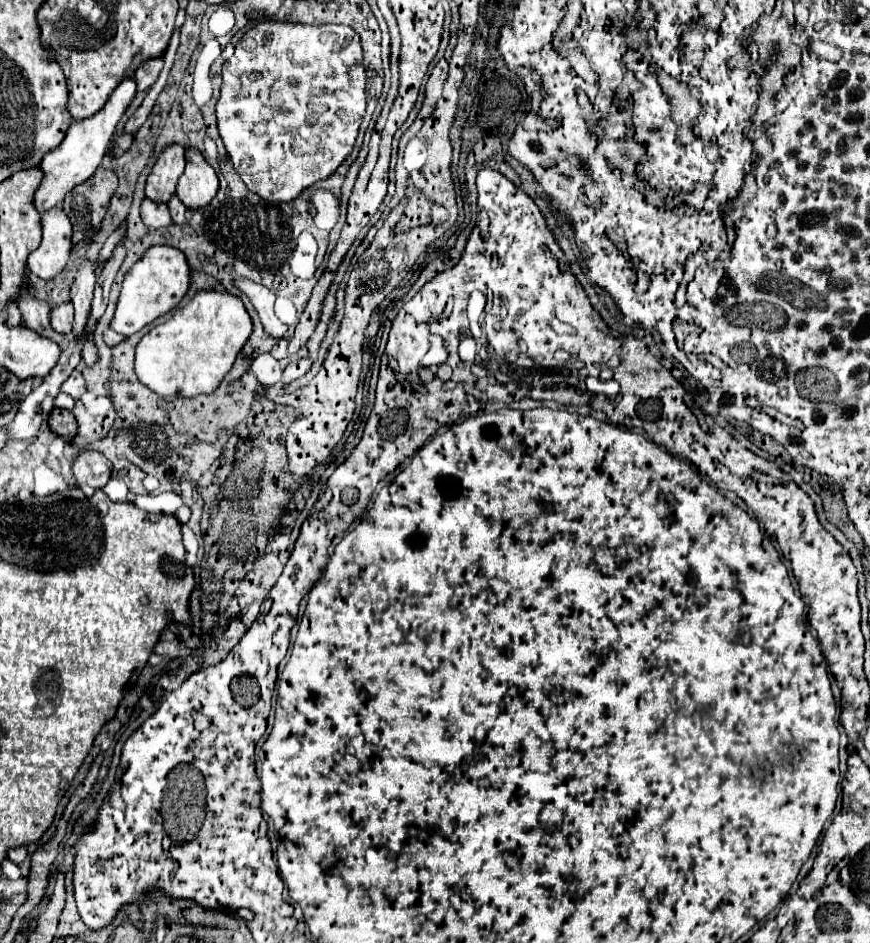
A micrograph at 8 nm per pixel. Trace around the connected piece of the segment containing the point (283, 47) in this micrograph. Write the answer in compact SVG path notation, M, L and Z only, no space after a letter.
M261 21L253 25L249 31L243 33L239 43L235 45L235 53L229 61L223 63L223 83L221 83L221 95L217 101L217 127L221 133L221 139L225 143L225 149L235 165L235 171L241 175L243 183L257 195L261 195L267 201L291 201L295 199L303 189L311 187L313 183L329 177L335 173L335 169L343 163L343 159L351 153L355 145L355 137L361 125L361 119L365 115L365 67L363 67L363 55L361 55L361 43L357 39L357 33L347 25L303 25L303 23L289 23L289 21Z

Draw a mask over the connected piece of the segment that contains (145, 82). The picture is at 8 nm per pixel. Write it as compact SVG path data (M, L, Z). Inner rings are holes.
M155 57L155 59L147 59L137 71L135 71L135 81L137 81L137 89L139 91L145 91L149 89L157 77L159 77L159 71L163 69L163 57Z

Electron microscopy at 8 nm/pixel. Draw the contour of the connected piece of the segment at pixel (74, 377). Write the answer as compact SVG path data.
M73 369L73 373L69 375L69 379L61 385L61 391L69 393L75 399L85 393L85 379L83 379L83 375L81 375L79 369Z

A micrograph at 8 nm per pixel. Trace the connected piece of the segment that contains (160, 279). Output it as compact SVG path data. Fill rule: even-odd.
M167 245L149 247L123 279L115 315L111 321L111 329L129 337L129 335L141 331L147 323L151 323L157 317L175 309L179 305L179 301L183 299L183 295L187 293L189 273L191 273L191 269L187 265L185 255L181 255L181 251L177 251L175 247L167 247Z

